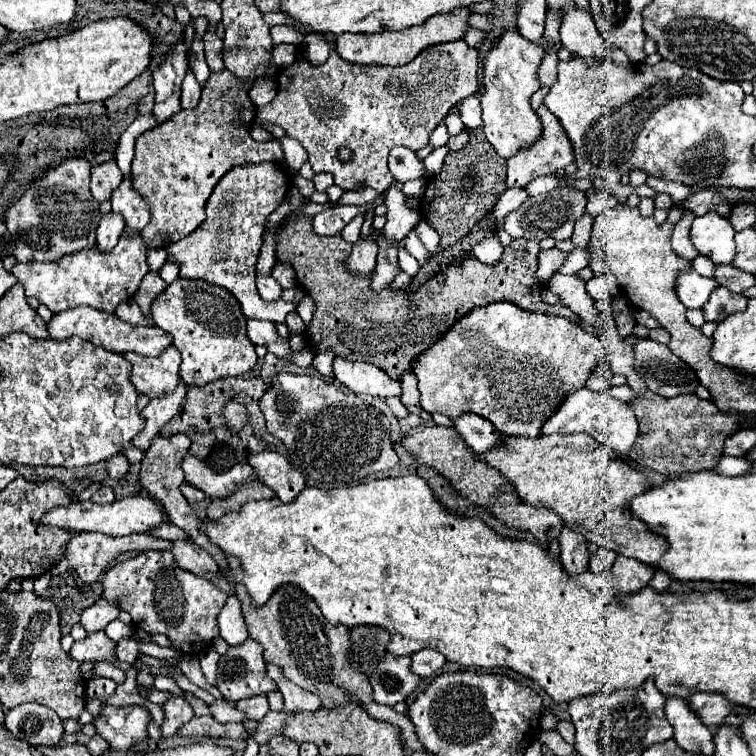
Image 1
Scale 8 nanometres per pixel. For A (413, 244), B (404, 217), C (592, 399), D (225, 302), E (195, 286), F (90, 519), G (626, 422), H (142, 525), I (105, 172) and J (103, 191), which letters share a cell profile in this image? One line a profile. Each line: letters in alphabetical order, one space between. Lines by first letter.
A
B
C G
D E
F H
I J

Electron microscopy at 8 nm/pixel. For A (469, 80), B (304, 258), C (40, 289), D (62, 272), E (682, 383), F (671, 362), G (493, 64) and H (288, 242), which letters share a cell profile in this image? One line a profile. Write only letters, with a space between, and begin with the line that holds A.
A
B H
C D
E F
G

